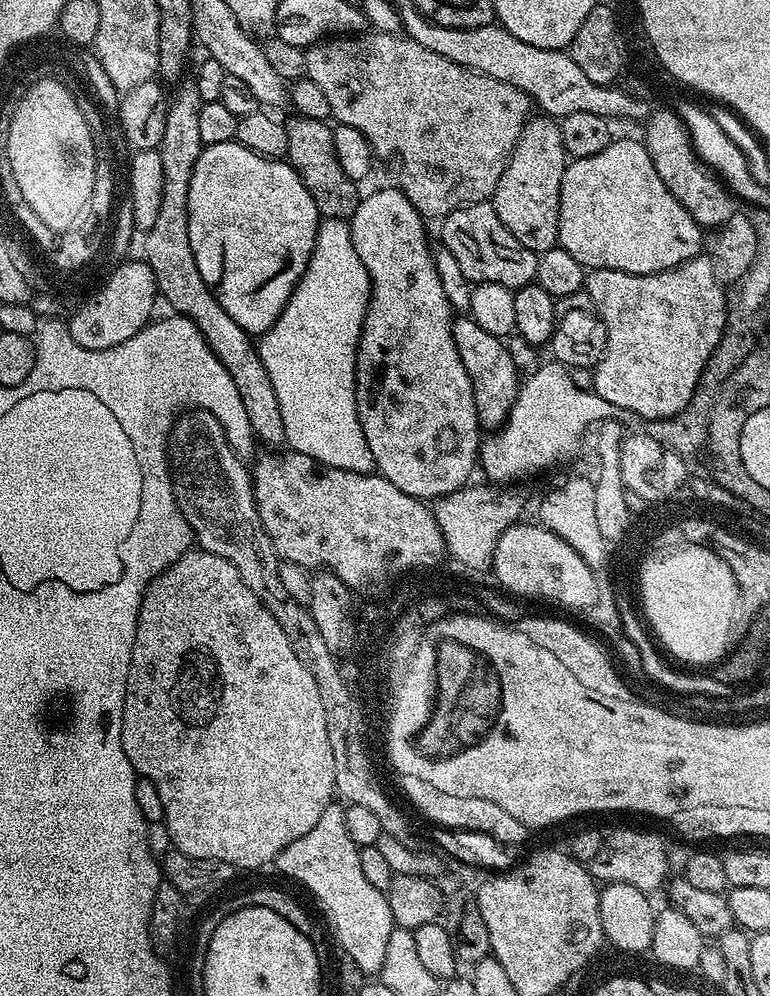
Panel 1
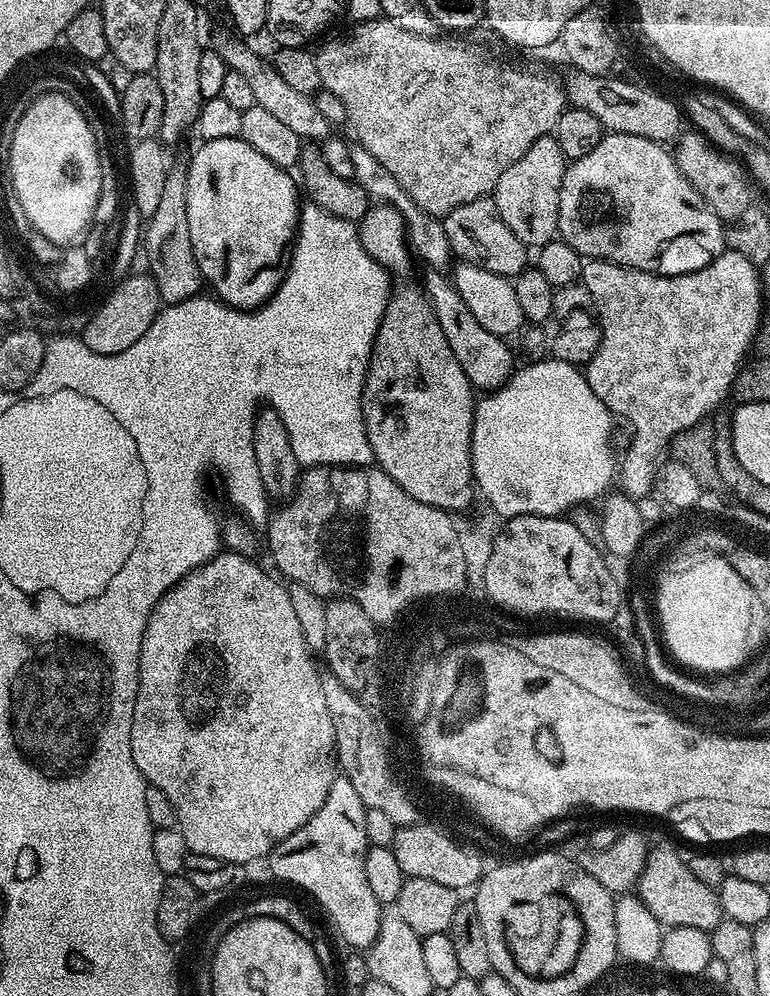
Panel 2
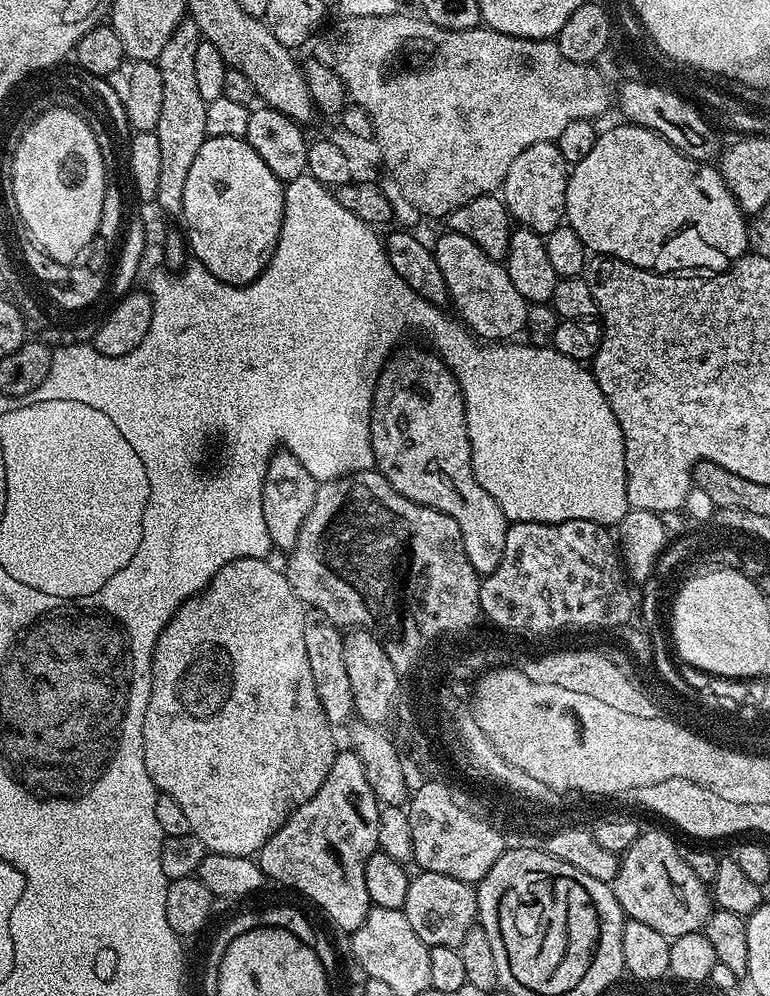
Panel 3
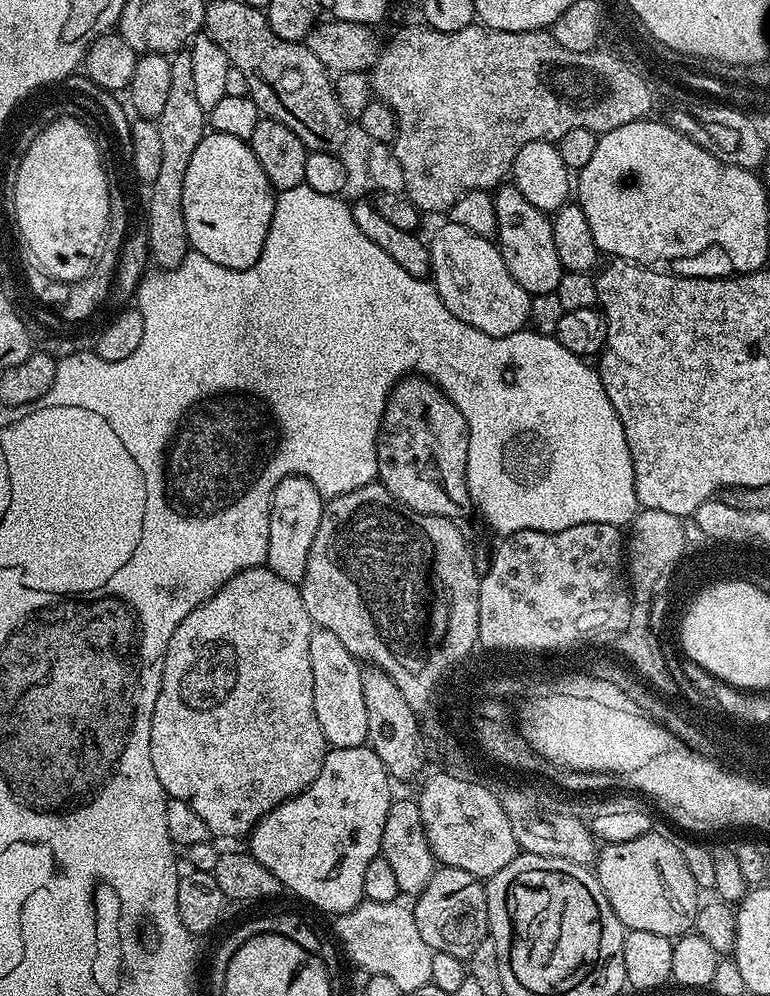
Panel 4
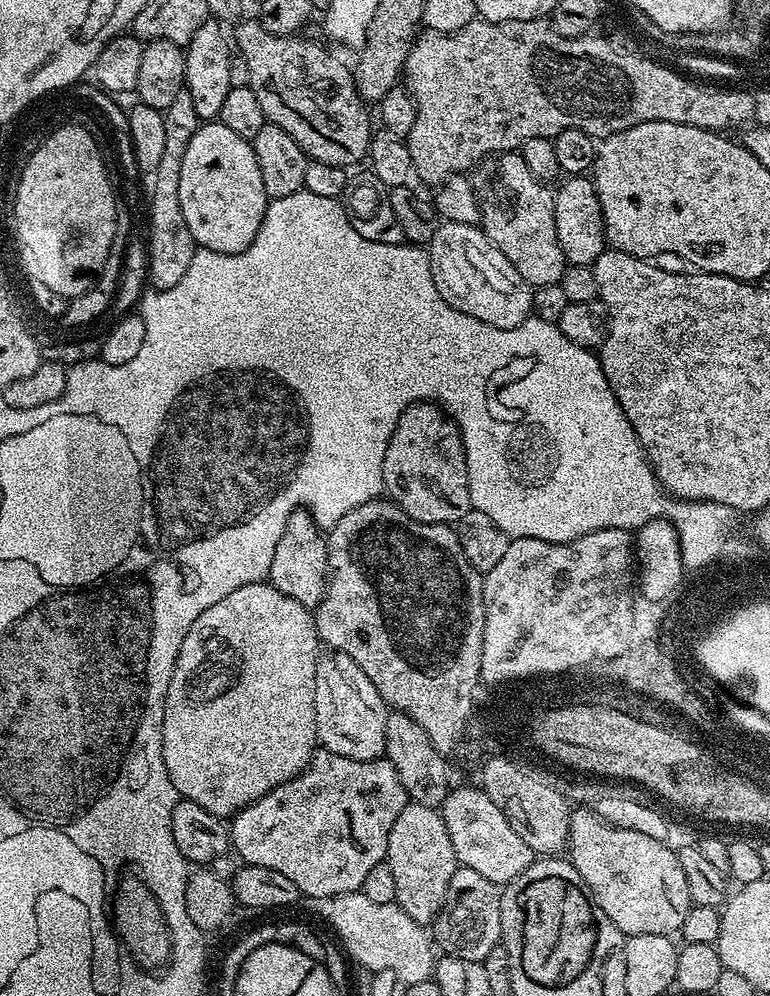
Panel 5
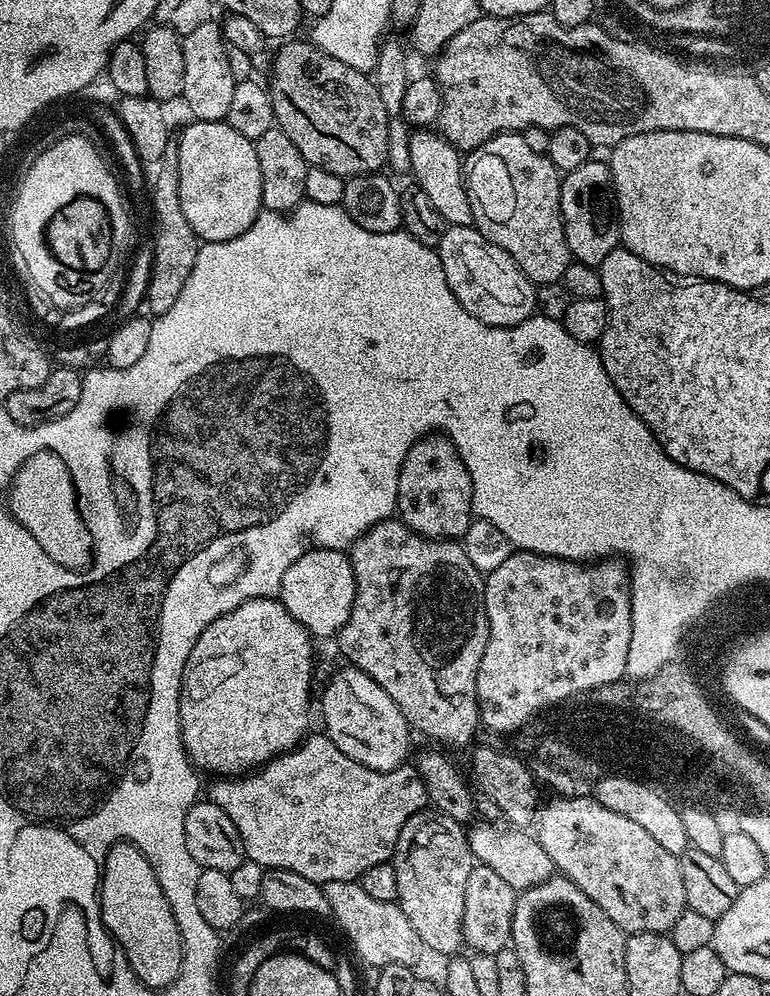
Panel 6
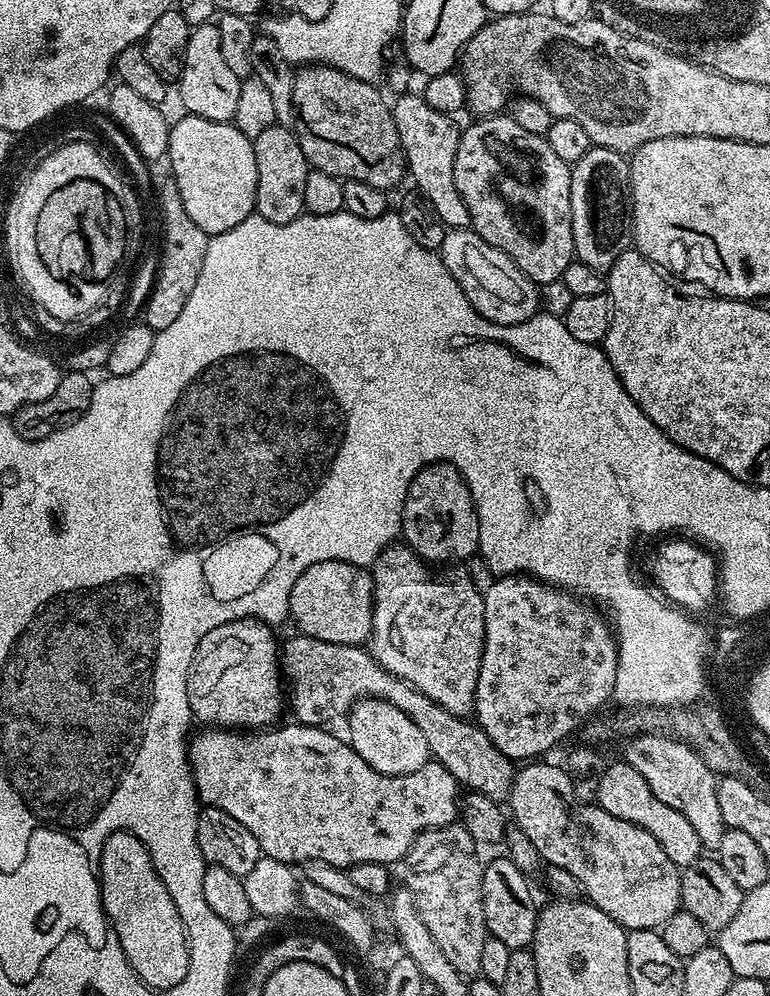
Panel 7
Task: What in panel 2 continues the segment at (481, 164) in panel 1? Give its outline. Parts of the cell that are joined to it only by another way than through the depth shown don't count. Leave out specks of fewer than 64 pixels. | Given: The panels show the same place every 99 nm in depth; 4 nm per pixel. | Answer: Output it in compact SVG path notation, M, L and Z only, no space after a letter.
M362 20L351 26L353 28L349 30L345 40L325 39L325 44L315 49L323 91L346 102L348 124L356 131L355 143L370 150L370 154L374 154L374 158L378 158L378 162L382 162L382 166L386 166L386 170L394 174L398 186L402 186L402 190L406 190L406 194L410 194L410 198L415 204L422 206L422 210L443 218L458 206L466 206L466 202L474 202L483 196L491 197L498 186L498 178L502 178L504 171L514 166L514 162L518 162L518 158L522 158L522 154L526 154L526 150L530 150L530 146L534 146L538 138L555 133L558 118L566 107L566 88L558 77L551 76L548 72L539 72L536 68L523 68L520 64L503 64L502 61L487 56L482 49L475 48L472 44L463 44L460 40L448 41L436 36L412 34L410 30L402 30L402 26L392 20Z

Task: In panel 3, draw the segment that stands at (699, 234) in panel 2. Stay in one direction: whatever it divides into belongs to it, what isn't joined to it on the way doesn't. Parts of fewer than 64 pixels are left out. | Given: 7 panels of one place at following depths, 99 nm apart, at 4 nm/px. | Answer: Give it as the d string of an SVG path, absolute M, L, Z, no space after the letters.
M620 122L617 128L608 128L605 132L603 129L597 135L590 154L586 154L586 158L582 158L582 162L571 165L566 186L564 219L574 230L574 234L578 234L578 238L582 238L585 249L589 253L595 254L597 257L613 256L616 260L626 262L630 266L638 266L661 274L684 274L689 270L707 270L709 273L722 272L749 251L746 214L732 197L732 191L728 189L726 182L720 176L719 167L708 162L691 160L686 154L682 154L677 148L670 146L670 142L666 142L666 138L662 138L658 133L627 122Z

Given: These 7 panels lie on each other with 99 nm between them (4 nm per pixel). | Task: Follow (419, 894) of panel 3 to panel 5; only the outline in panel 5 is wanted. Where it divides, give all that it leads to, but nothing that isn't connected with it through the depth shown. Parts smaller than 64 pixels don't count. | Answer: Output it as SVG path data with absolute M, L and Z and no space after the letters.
M458 866L448 883L448 893L440 913L430 925L430 935L435 947L445 956L462 958L469 962L482 962L501 943L502 914L501 889L490 878L482 878L474 870Z

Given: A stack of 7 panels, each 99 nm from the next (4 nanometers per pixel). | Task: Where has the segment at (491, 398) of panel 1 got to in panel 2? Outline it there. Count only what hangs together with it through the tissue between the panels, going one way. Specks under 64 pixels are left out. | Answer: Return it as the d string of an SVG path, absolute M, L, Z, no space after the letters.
M428 268L425 271L422 287L424 296L430 302L434 310L434 318L438 318L438 326L442 326L442 332L454 358L466 372L466 376L472 386L482 392L495 391L508 380L512 374L516 358L511 345L501 336L492 334L490 330L479 324L478 318L474 318L470 306L462 299L462 294L452 285L451 277L441 269Z

